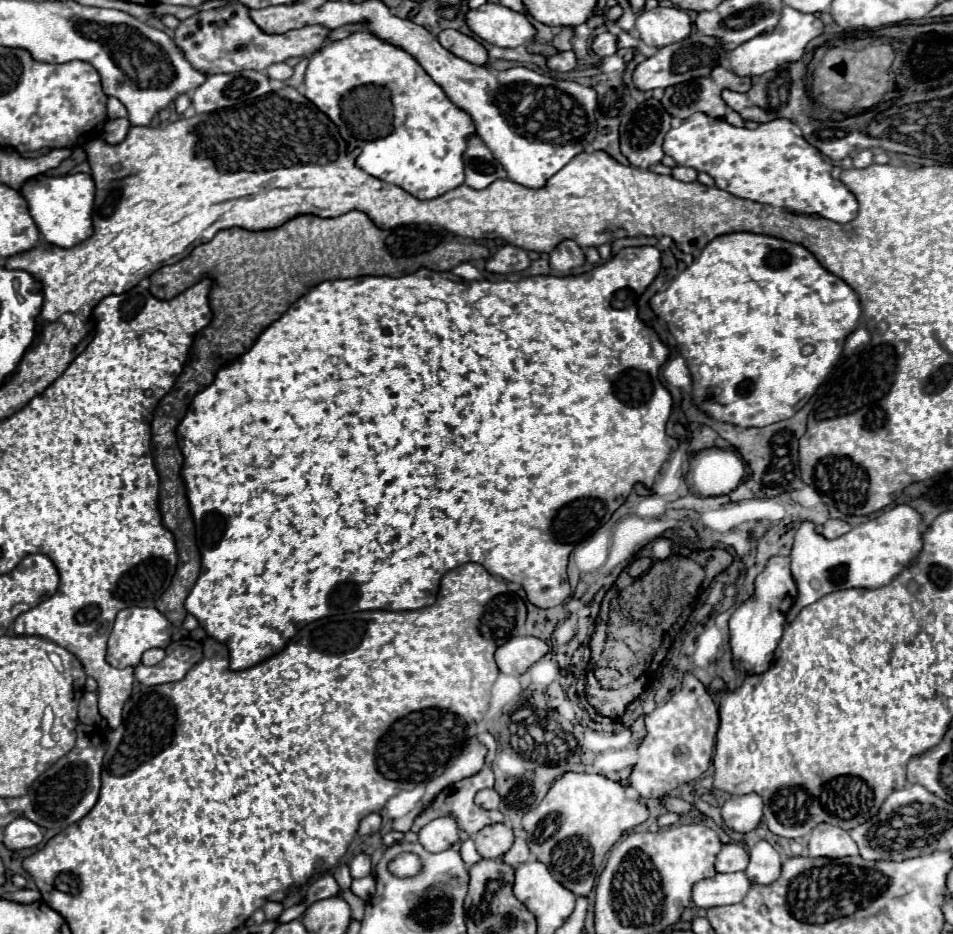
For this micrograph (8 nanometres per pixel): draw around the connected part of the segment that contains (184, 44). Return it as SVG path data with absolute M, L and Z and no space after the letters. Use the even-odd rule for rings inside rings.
M231 1L223 9L197 13L175 29L175 43L183 49L189 63L203 75L215 73L239 73L243 69L263 71L273 63L285 61L289 57L307 57L317 53L329 43L331 29L323 25L311 25L297 31L287 31L285 35L265 35L251 19L249 9L237 1Z

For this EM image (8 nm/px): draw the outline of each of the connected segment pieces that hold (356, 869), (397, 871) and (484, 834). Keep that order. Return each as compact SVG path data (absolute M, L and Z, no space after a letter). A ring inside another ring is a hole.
M365 853L355 855L355 857L353 857L353 861L349 863L349 869L351 869L351 877L353 877L353 879L371 875L371 857L369 857L369 855L365 855Z
M401 853L401 855L397 855L397 857L389 863L389 871L391 871L395 877L401 877L401 879L415 877L415 875L421 873L421 869L423 869L421 859L419 859L415 853Z
M505 823L487 825L473 837L479 855L485 859L499 859L503 853L511 849L513 839L513 829Z

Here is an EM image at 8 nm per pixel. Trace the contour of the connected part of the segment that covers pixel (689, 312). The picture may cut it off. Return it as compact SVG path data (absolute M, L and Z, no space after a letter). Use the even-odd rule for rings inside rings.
M729 233L713 239L701 251L701 255L665 291L659 291L651 297L649 305L655 311L655 315L667 323L671 335L677 339L681 357L685 357L687 361L687 367L693 377L693 403L713 419L739 425L739 427L765 427L765 425L793 417L815 395L817 387L831 373L831 369L841 357L847 335L851 335L857 329L857 323L861 317L861 305L859 305L857 293L843 279L823 269L819 261L803 245L789 243L769 235L757 235L757 233Z

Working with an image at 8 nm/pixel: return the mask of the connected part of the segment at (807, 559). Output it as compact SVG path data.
M897 505L883 511L879 517L853 527L847 535L833 541L827 541L821 533L817 533L813 523L803 523L793 545L793 579L799 595L787 613L787 621L793 621L801 607L815 603L827 593L851 587L877 589L889 585L921 553L921 521L919 511L909 505Z

